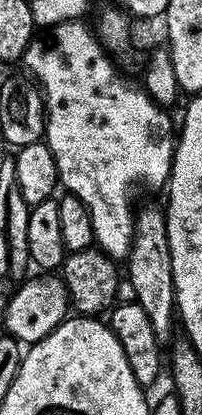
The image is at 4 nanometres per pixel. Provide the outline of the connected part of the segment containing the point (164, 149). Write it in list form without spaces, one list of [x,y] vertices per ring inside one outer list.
[[[83,21],[58,24],[47,31],[48,38],[33,37],[24,53],[22,66],[36,74],[35,81],[44,96],[46,121],[43,141],[47,142],[54,156],[59,185],[82,200],[92,221],[95,245],[113,260],[124,260],[136,233],[132,190],[139,186],[156,190],[167,183],[172,175],[174,126],[172,130],[169,111],[152,101],[143,85],[131,86],[120,75],[119,68],[112,63],[113,55],[105,49],[93,27],[84,25]]]

